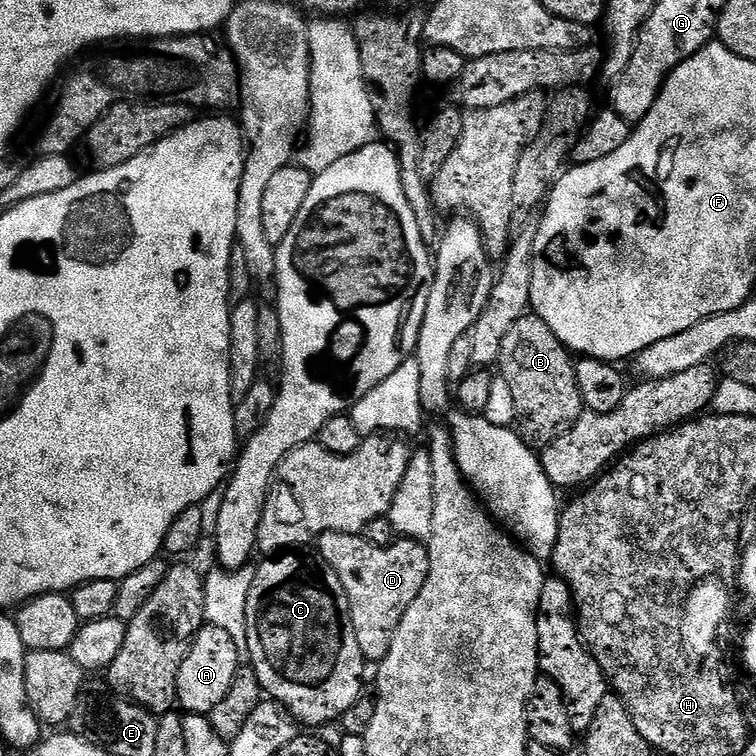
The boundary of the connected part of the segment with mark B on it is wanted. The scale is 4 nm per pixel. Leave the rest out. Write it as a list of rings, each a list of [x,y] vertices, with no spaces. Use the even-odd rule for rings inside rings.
[[[529,314],[514,322],[502,341],[498,371],[499,379],[506,381],[514,394],[519,434],[533,450],[542,450],[554,438],[566,434],[586,411],[578,390],[573,353],[540,316]]]

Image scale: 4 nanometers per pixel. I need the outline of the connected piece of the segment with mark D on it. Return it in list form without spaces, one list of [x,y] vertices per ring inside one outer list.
[[[341,532],[322,534],[318,547],[320,547],[319,556],[332,567],[334,574],[338,574],[338,582],[342,582],[342,590],[346,590],[346,598],[350,606],[350,622],[354,622],[354,638],[358,638],[358,650],[362,650],[365,661],[384,660],[390,650],[394,630],[398,630],[398,622],[402,622],[402,614],[410,610],[410,602],[418,598],[418,590],[422,590],[426,582],[426,574],[430,570],[427,547],[421,541],[400,538],[383,548],[371,545],[361,535],[351,536]]]

